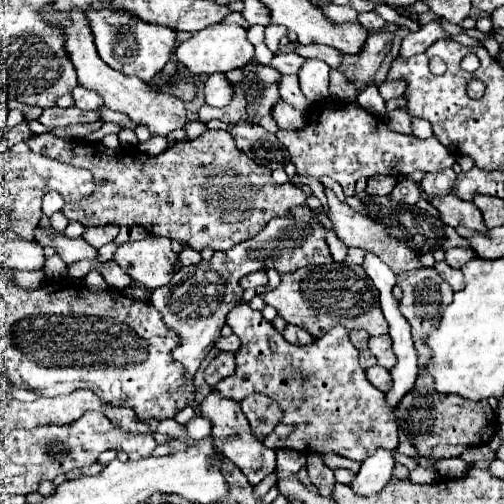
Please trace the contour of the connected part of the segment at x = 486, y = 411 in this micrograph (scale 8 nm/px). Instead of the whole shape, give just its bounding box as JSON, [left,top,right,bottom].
[398,380,498,458]

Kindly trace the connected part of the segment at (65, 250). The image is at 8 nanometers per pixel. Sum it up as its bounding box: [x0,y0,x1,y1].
[34,226,98,264]

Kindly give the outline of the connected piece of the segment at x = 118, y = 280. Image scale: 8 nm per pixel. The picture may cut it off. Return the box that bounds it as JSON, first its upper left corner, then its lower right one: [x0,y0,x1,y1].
[102,262,132,290]

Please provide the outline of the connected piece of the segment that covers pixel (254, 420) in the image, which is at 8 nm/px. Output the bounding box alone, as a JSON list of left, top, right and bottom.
[240,392,284,442]

